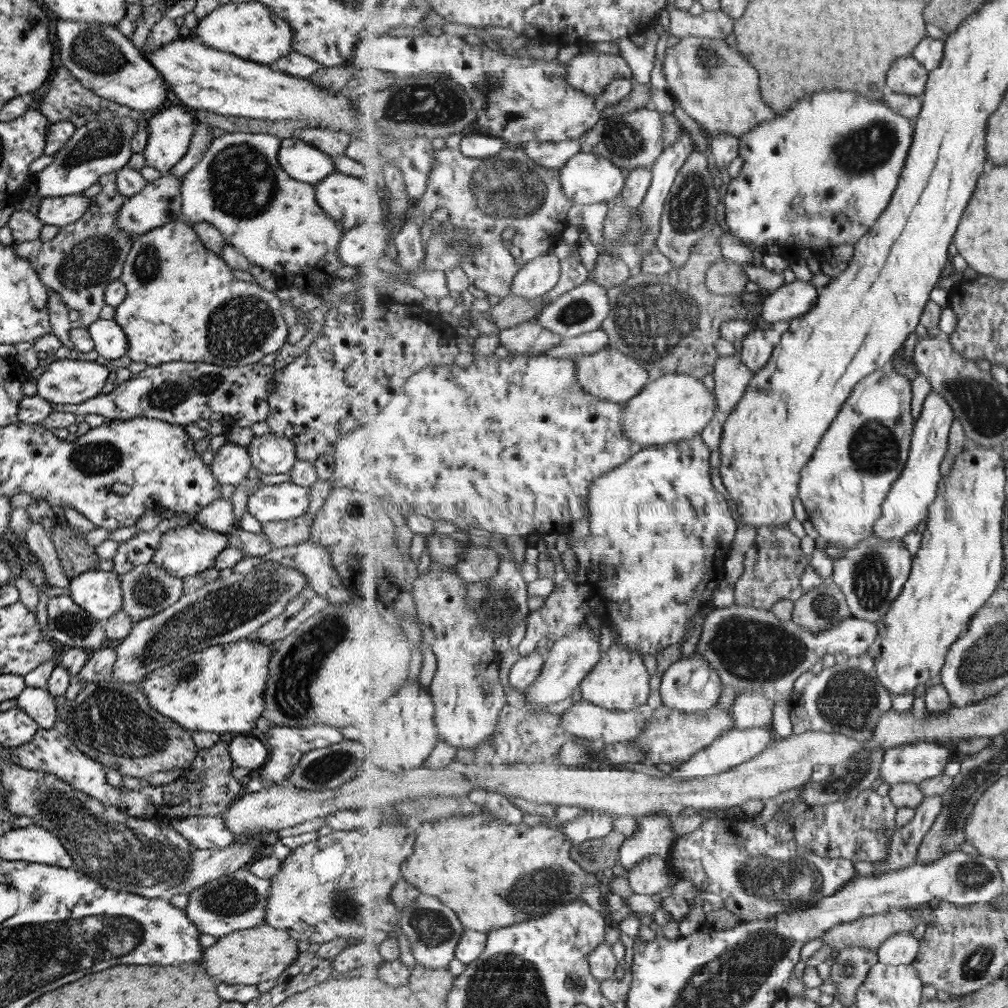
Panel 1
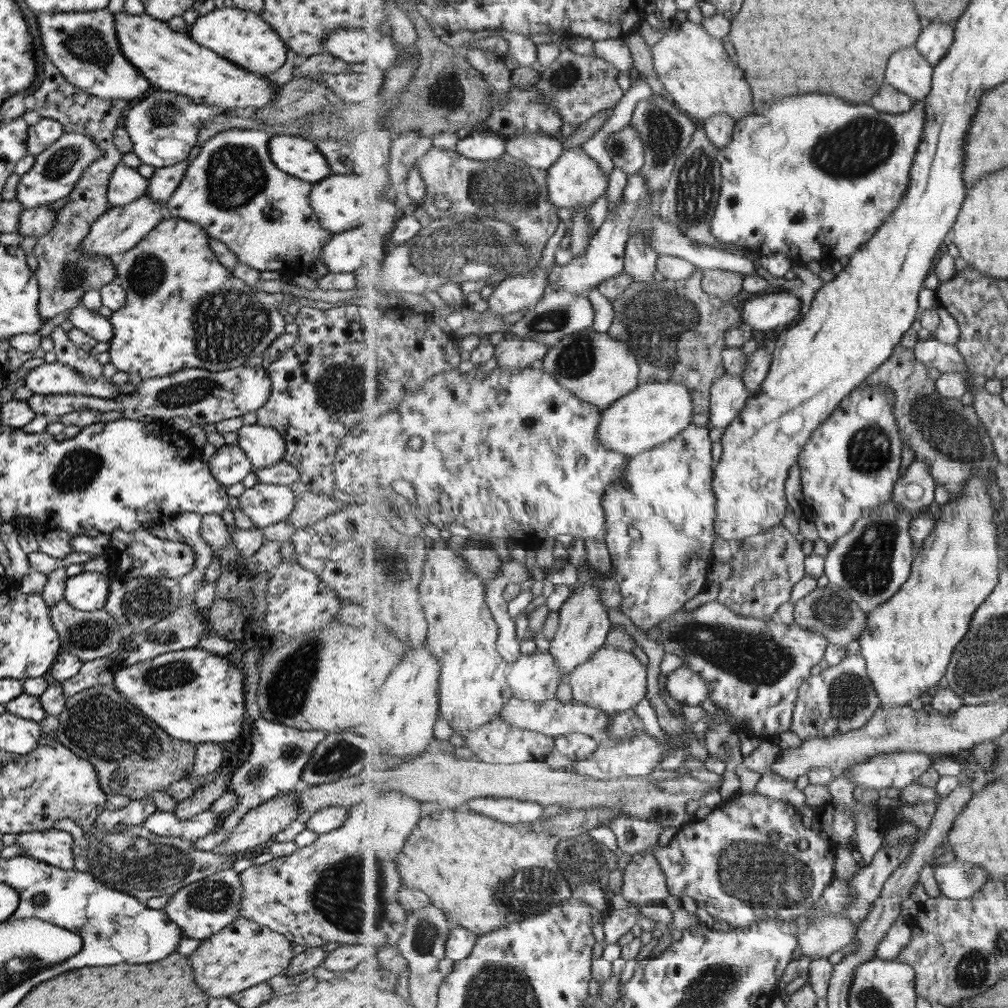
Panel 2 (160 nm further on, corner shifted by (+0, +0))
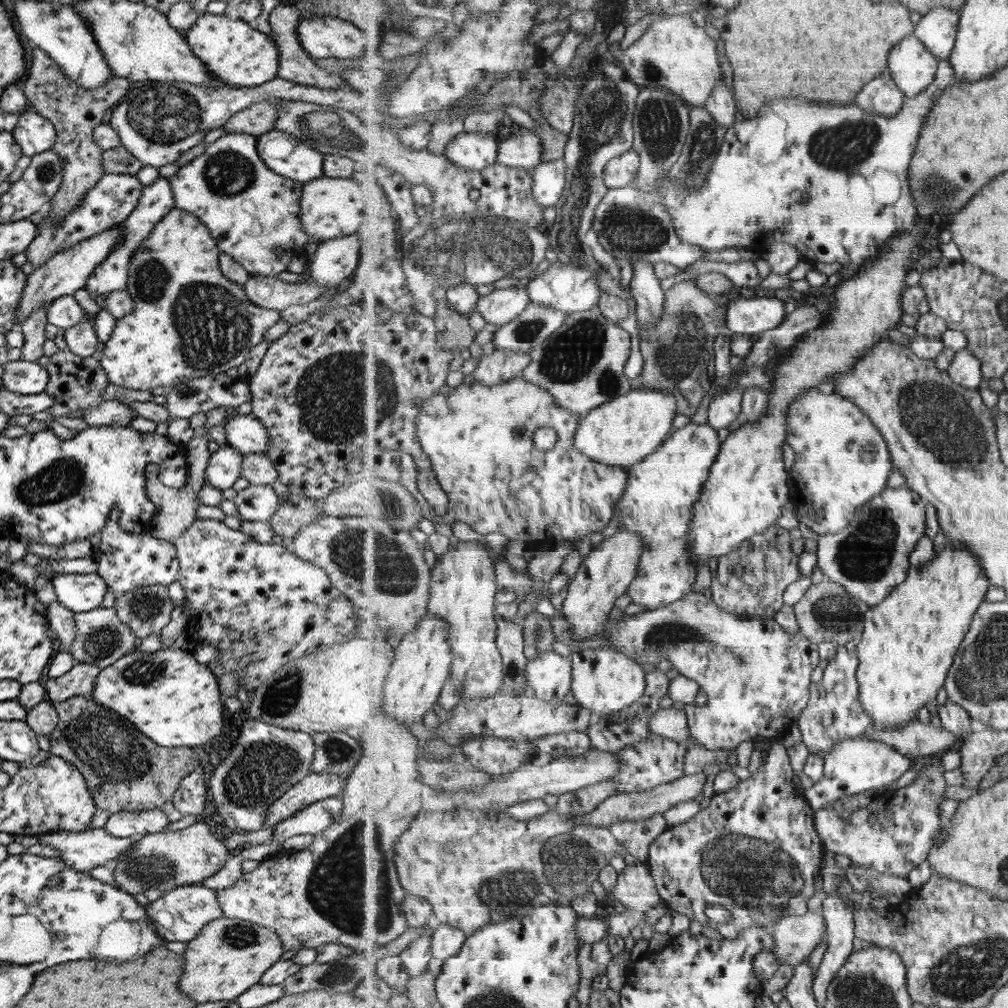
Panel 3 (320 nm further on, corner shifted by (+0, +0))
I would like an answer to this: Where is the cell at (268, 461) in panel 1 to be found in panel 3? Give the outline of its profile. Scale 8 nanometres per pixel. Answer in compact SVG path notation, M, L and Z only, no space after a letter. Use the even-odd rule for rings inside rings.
M235 414L227 419L222 428L227 446L241 455L261 454L267 450L267 430L252 414Z

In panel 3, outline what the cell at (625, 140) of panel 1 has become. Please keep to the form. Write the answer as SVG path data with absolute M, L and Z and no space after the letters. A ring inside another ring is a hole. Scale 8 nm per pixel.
M632 148L629 152L610 160L604 173L604 181L610 189L635 186L640 166L640 154Z

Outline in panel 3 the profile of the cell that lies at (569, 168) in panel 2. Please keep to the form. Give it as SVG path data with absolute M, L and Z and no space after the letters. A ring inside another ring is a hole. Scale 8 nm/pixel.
M557 159L539 164L533 171L533 194L539 204L552 206L559 202L565 188L565 162Z

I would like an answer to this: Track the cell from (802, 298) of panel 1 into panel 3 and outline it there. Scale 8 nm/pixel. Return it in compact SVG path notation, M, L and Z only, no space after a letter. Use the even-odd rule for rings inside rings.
M779 296L729 301L727 307L726 323L733 334L757 338L765 331L777 328L785 319L785 308Z

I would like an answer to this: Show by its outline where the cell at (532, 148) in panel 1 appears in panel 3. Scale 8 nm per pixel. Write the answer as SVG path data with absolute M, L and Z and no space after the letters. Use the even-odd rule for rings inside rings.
M521 130L500 141L498 163L509 167L535 170L541 164L542 140L534 130Z

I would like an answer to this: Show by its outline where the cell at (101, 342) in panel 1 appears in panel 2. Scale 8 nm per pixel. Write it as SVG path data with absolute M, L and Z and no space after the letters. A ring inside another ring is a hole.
M82 304L67 309L65 314L58 318L60 319L69 320L71 326L78 328L96 341L108 344L108 340L112 337L112 328L108 319L103 318L97 311L85 309Z

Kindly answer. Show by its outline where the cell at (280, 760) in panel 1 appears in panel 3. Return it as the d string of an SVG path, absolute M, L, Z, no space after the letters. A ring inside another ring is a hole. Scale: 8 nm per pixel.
M245 720L238 734L237 743L227 757L211 771L209 794L217 814L231 832L253 832L264 823L264 814L274 800L299 782L309 771L314 757L314 744L310 734L299 730L287 730L260 720Z

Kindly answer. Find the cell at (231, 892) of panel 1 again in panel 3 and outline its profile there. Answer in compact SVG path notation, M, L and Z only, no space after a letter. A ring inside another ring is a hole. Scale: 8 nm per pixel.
M202 884L183 885L171 889L163 893L159 899L148 902L144 908L145 915L154 924L157 934L163 942L186 943L195 938L205 924L223 917L213 888L206 888Z

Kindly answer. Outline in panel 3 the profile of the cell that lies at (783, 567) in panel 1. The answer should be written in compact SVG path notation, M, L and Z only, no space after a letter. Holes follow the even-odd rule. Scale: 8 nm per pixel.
M775 524L765 532L753 535L749 541L743 541L735 552L721 556L710 586L714 601L743 618L773 619L783 606L787 587L801 577L799 555L791 548L795 536Z

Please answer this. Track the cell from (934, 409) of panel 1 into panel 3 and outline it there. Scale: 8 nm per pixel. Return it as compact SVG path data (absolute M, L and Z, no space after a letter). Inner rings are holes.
M971 349L956 351L953 363L948 369L949 378L965 388L976 388L983 384L981 359Z

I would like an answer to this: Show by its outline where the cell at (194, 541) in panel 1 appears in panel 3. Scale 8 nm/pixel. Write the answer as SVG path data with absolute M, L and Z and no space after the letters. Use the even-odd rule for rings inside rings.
M118 506L111 508L107 522L102 527L102 531L99 532L99 546L95 549L96 573L106 584L106 588L111 590L115 597L118 597L142 586L151 586L152 584L167 586L171 584L173 580L176 580L178 568L172 543L153 538L148 533L123 532L117 524L119 512Z

